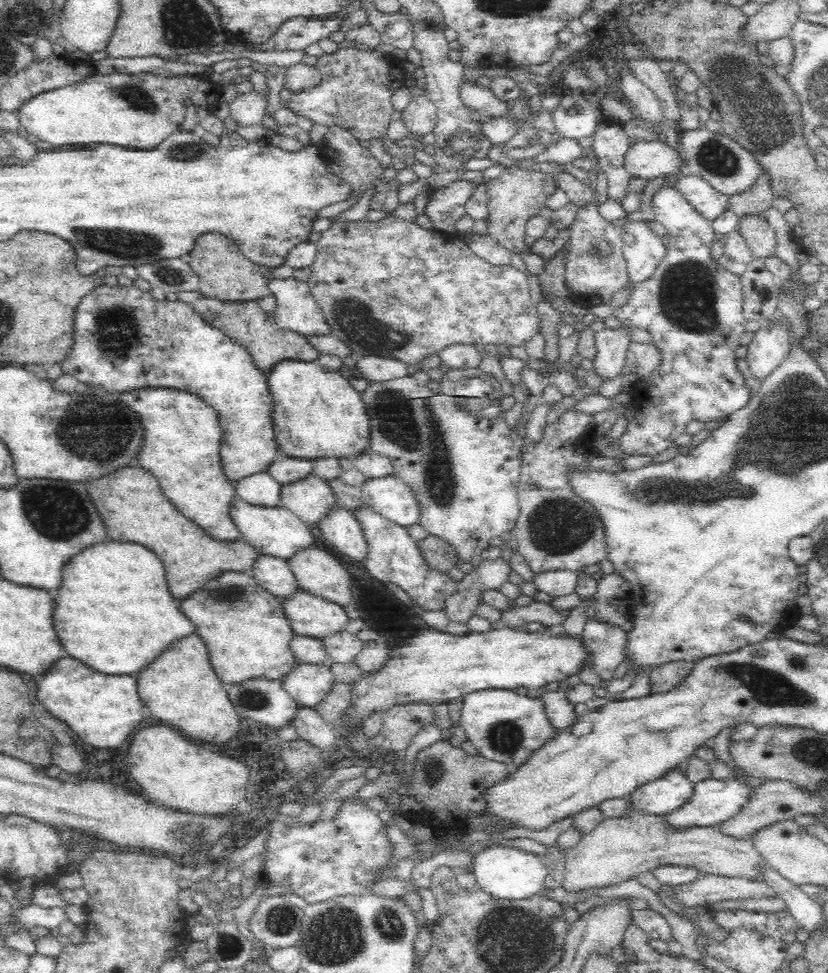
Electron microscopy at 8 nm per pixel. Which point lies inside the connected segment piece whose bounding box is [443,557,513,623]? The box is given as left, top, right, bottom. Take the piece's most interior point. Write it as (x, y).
(490, 573)

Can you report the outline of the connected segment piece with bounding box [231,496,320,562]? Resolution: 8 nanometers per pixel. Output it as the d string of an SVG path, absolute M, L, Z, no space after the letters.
M238 496L231 505L232 520L239 528L242 538L251 544L260 555L276 557L289 562L296 554L320 545L316 544L316 540L314 540L318 534L315 531L310 531L302 519L282 506L276 508L258 507L242 501Z

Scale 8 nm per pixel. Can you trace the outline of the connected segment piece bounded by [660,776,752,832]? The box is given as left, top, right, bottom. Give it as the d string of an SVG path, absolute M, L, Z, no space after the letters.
M737 776L728 780L710 778L695 782L692 786L690 798L682 806L678 806L678 808L675 808L669 814L660 816L660 818L663 824L673 832L716 827L740 810L740 806L746 802L748 792L751 789L744 780Z

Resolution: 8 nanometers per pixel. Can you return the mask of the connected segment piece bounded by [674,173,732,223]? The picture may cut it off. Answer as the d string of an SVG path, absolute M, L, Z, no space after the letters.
M685 173L674 184L684 199L710 223L728 212L732 212L730 195L724 195L698 176Z

